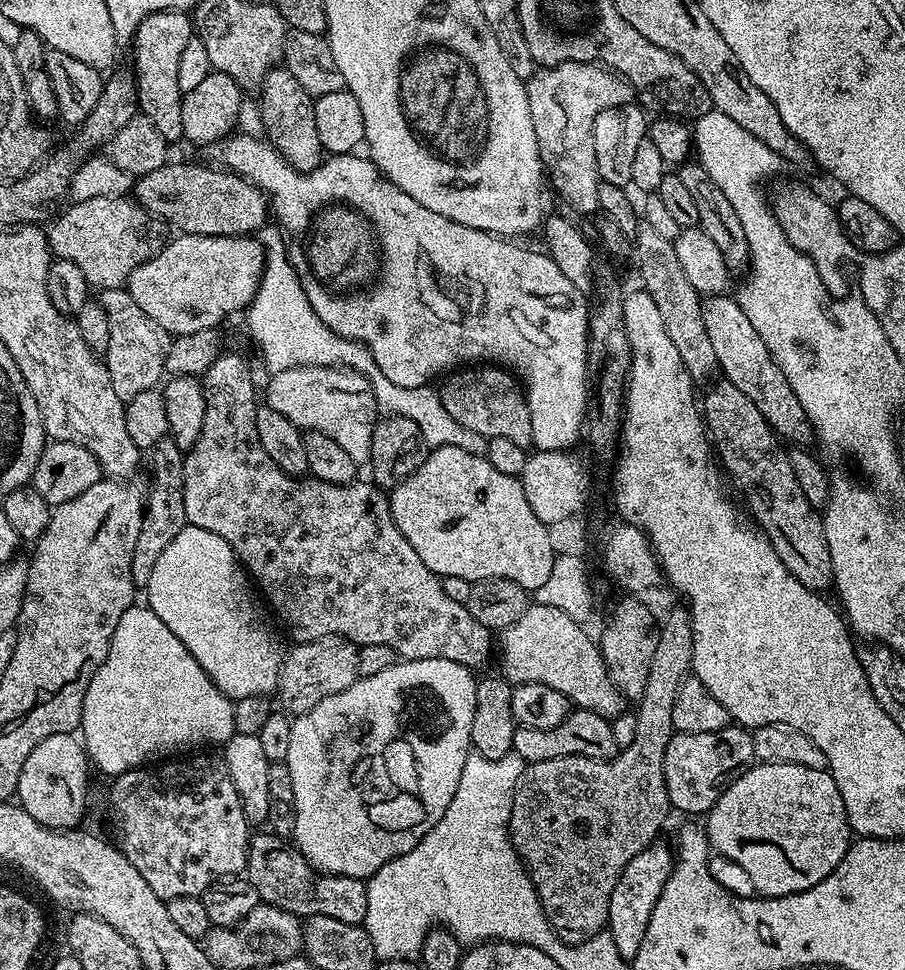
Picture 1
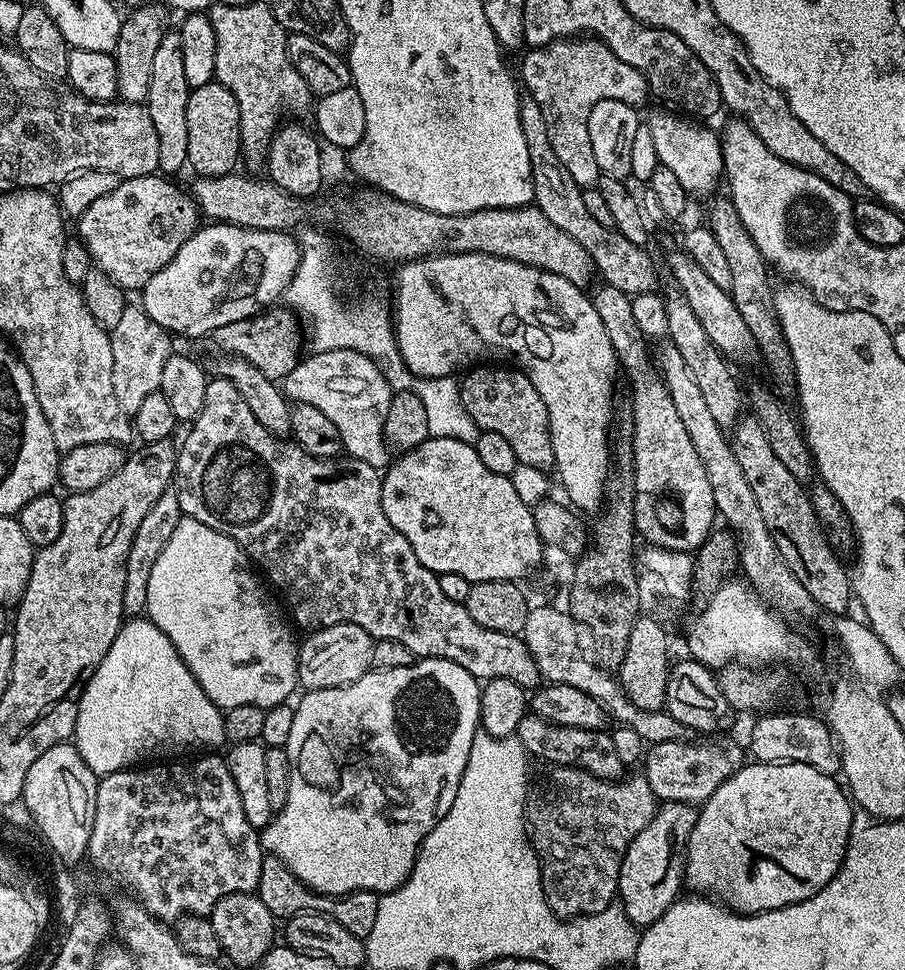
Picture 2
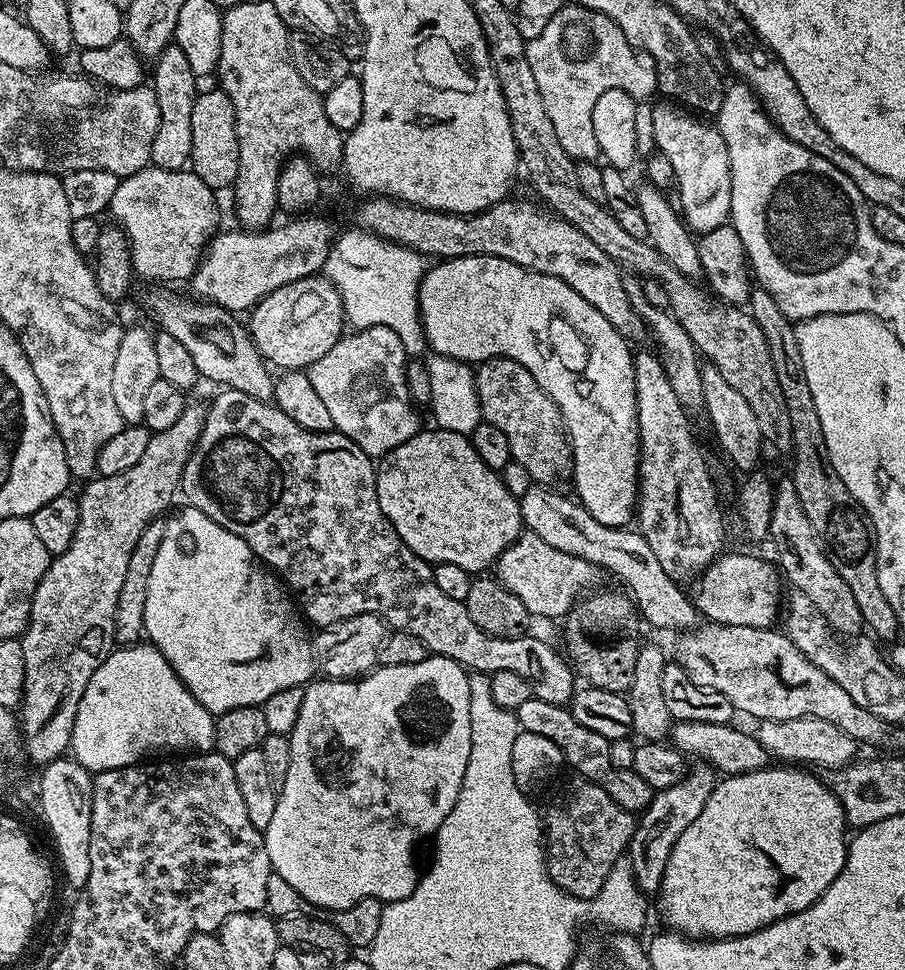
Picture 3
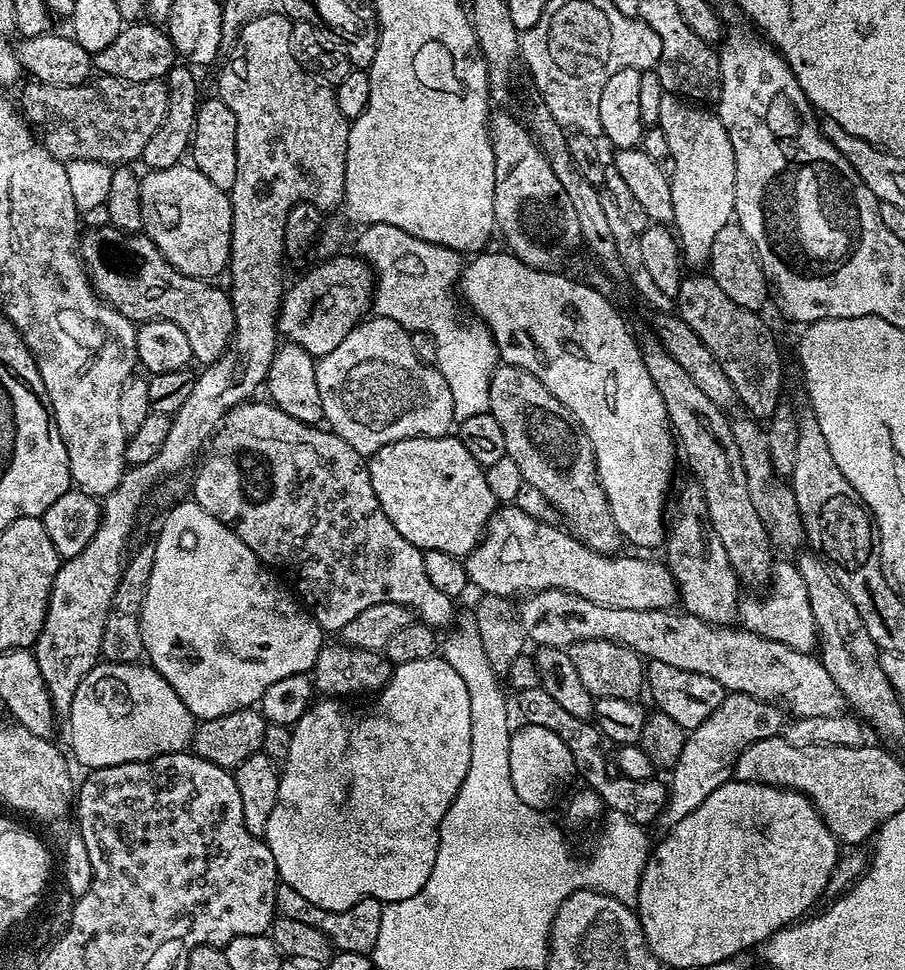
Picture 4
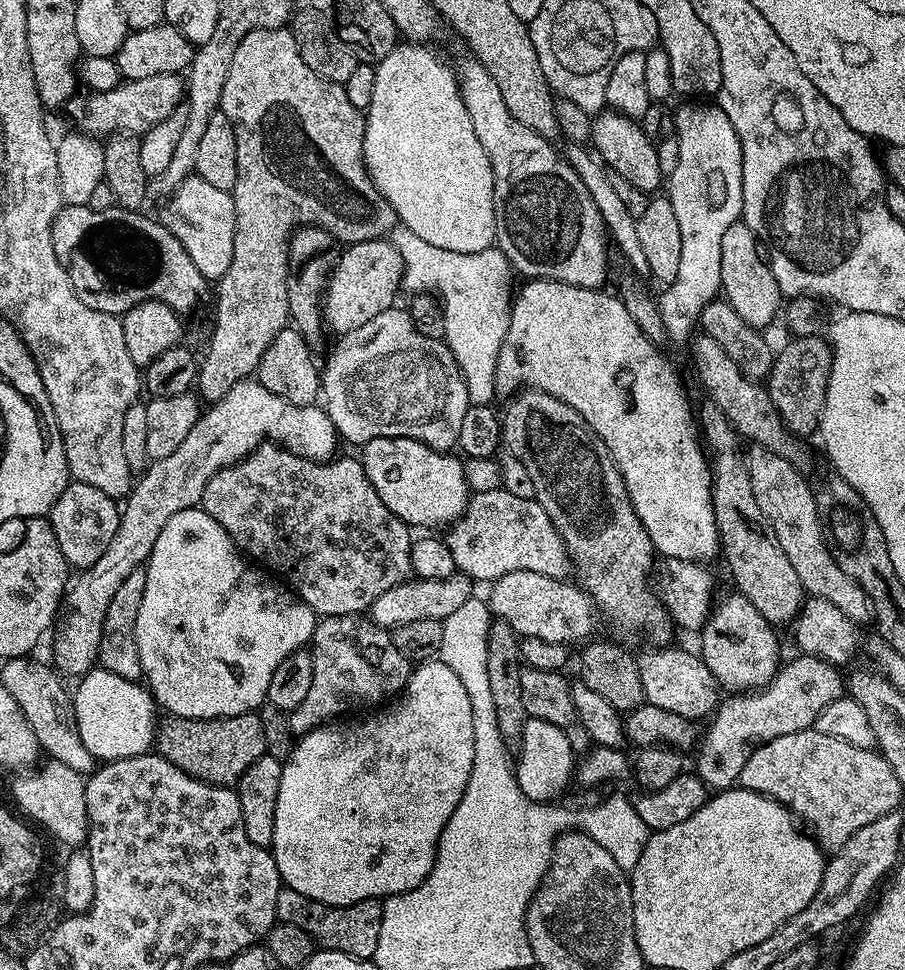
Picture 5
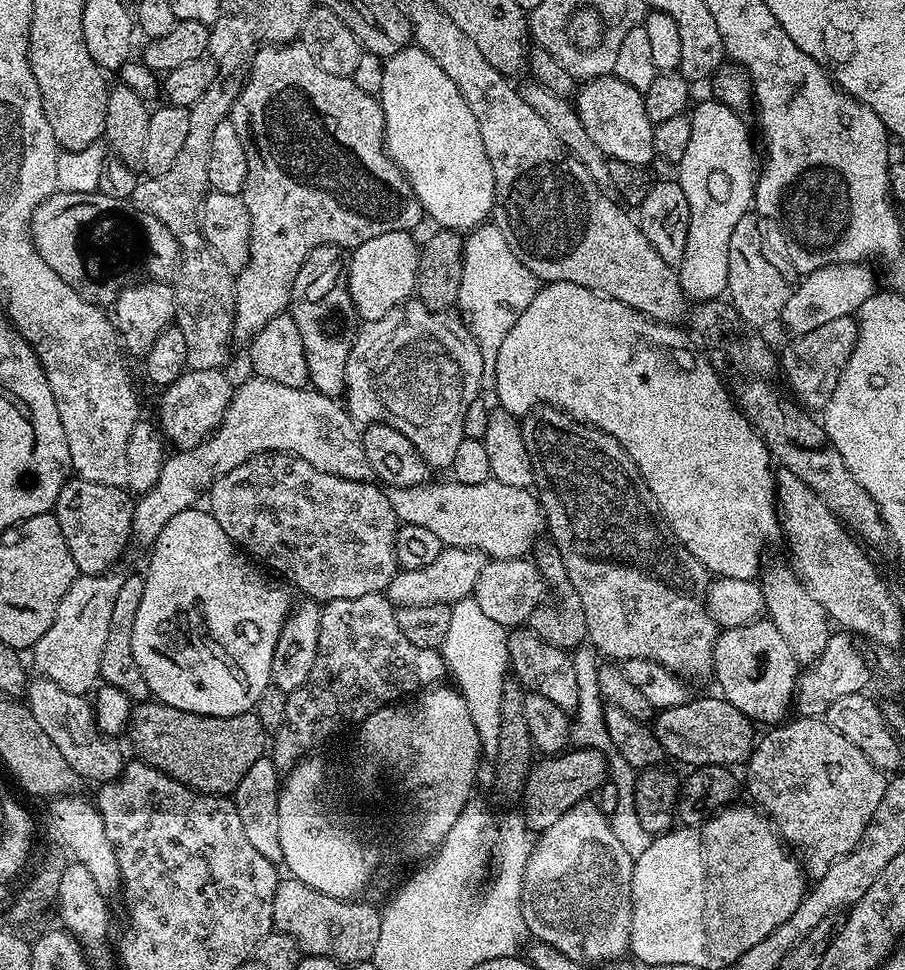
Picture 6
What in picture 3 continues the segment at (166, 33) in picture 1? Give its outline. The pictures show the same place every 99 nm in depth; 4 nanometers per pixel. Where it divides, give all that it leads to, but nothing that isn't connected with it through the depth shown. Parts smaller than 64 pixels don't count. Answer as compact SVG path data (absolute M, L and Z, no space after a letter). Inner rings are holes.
M173 42L160 51L155 57L156 69L150 72L150 87L158 98L158 134L154 134L152 143L151 163L162 170L175 172L187 169L192 158L192 132L190 131L190 117L194 110L194 102L198 95L198 78L194 70L190 70L190 62L186 54Z

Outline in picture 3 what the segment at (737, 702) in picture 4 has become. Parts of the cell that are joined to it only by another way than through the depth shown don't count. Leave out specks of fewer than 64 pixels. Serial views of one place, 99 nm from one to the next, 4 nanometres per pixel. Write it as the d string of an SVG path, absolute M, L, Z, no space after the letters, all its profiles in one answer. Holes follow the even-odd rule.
M696 762L685 771L684 776L674 786L661 788L655 793L650 806L644 809L636 821L636 829L632 841L628 844L626 859L632 867L632 873L640 891L645 894L656 894L660 891L662 874L666 874L666 862L670 862L670 850L674 850L674 842L682 838L682 830L702 814L706 802L710 802L710 794L718 783L718 773L707 762Z

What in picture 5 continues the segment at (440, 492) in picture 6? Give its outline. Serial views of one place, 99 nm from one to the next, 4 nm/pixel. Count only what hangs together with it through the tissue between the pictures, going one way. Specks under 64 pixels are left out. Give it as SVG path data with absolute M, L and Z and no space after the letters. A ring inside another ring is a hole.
M502 487L475 493L469 499L468 507L464 509L460 519L447 532L448 549L450 554L454 554L457 569L473 582L491 582L502 578L502 574L514 574L514 570L531 570L548 577L565 579L572 570L565 543L541 504L535 499L518 498Z

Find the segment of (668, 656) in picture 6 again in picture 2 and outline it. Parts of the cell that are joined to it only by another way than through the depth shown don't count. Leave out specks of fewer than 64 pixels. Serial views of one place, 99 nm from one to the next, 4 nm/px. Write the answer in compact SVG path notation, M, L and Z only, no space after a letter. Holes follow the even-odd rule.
M515 366L507 367L473 367L467 373L469 376L459 381L462 406L481 432L494 431L502 434L510 442L519 463L551 469L554 465L554 446L550 444L546 402L542 402L542 394L538 394L534 382L530 382L527 374Z

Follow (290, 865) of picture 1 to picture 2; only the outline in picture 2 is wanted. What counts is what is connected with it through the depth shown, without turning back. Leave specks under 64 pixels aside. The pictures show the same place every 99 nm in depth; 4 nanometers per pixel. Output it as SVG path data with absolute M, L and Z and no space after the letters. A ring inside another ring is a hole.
M265 855L262 862L262 874L258 874L258 886L255 895L266 902L266 910L274 918L291 918L303 912L317 912L323 916L334 918L350 934L361 938L367 938L370 929L374 927L378 915L378 902L380 896L375 892L351 892L348 896L324 896L321 892L313 892L296 877L276 856Z

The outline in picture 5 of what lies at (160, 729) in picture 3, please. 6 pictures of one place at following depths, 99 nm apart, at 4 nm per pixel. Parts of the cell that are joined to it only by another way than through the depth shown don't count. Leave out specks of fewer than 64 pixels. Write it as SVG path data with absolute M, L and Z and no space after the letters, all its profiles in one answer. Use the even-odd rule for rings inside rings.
M99 666L90 669L86 675L79 677L80 684L74 688L72 705L76 715L76 725L82 746L90 750L90 754L96 757L97 761L107 762L110 760L121 760L131 756L145 755L153 747L158 727L158 705L151 692L140 680L127 680L118 678L118 674L110 674L110 670Z

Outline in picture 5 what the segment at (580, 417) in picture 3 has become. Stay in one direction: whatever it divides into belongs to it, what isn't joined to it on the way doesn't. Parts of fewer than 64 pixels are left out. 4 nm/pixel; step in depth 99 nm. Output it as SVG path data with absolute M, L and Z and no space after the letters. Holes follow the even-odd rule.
M528 278L523 281L524 285L518 288L512 302L512 313L510 322L506 330L506 338L500 347L498 354L498 366L496 367L497 389L512 388L519 389L521 386L537 388L539 392L550 394L566 406L570 406L578 413L584 421L598 434L598 438L608 448L608 453L614 458L622 478L626 482L626 490L646 534L650 538L653 549L657 553L661 552L661 557L667 559L682 559L697 562L707 562L712 560L721 551L720 535L716 529L716 519L714 518L714 506L712 505L712 470L709 457L706 455L705 445L702 443L701 433L698 431L698 416L694 411L694 404L688 401L688 396L684 393L684 388L680 385L680 380L676 377L676 372L672 369L672 364L659 352L654 341L647 336L630 318L626 306L622 306L619 295L611 291L597 290L595 288L583 288L582 286L570 286L557 280L537 280Z

